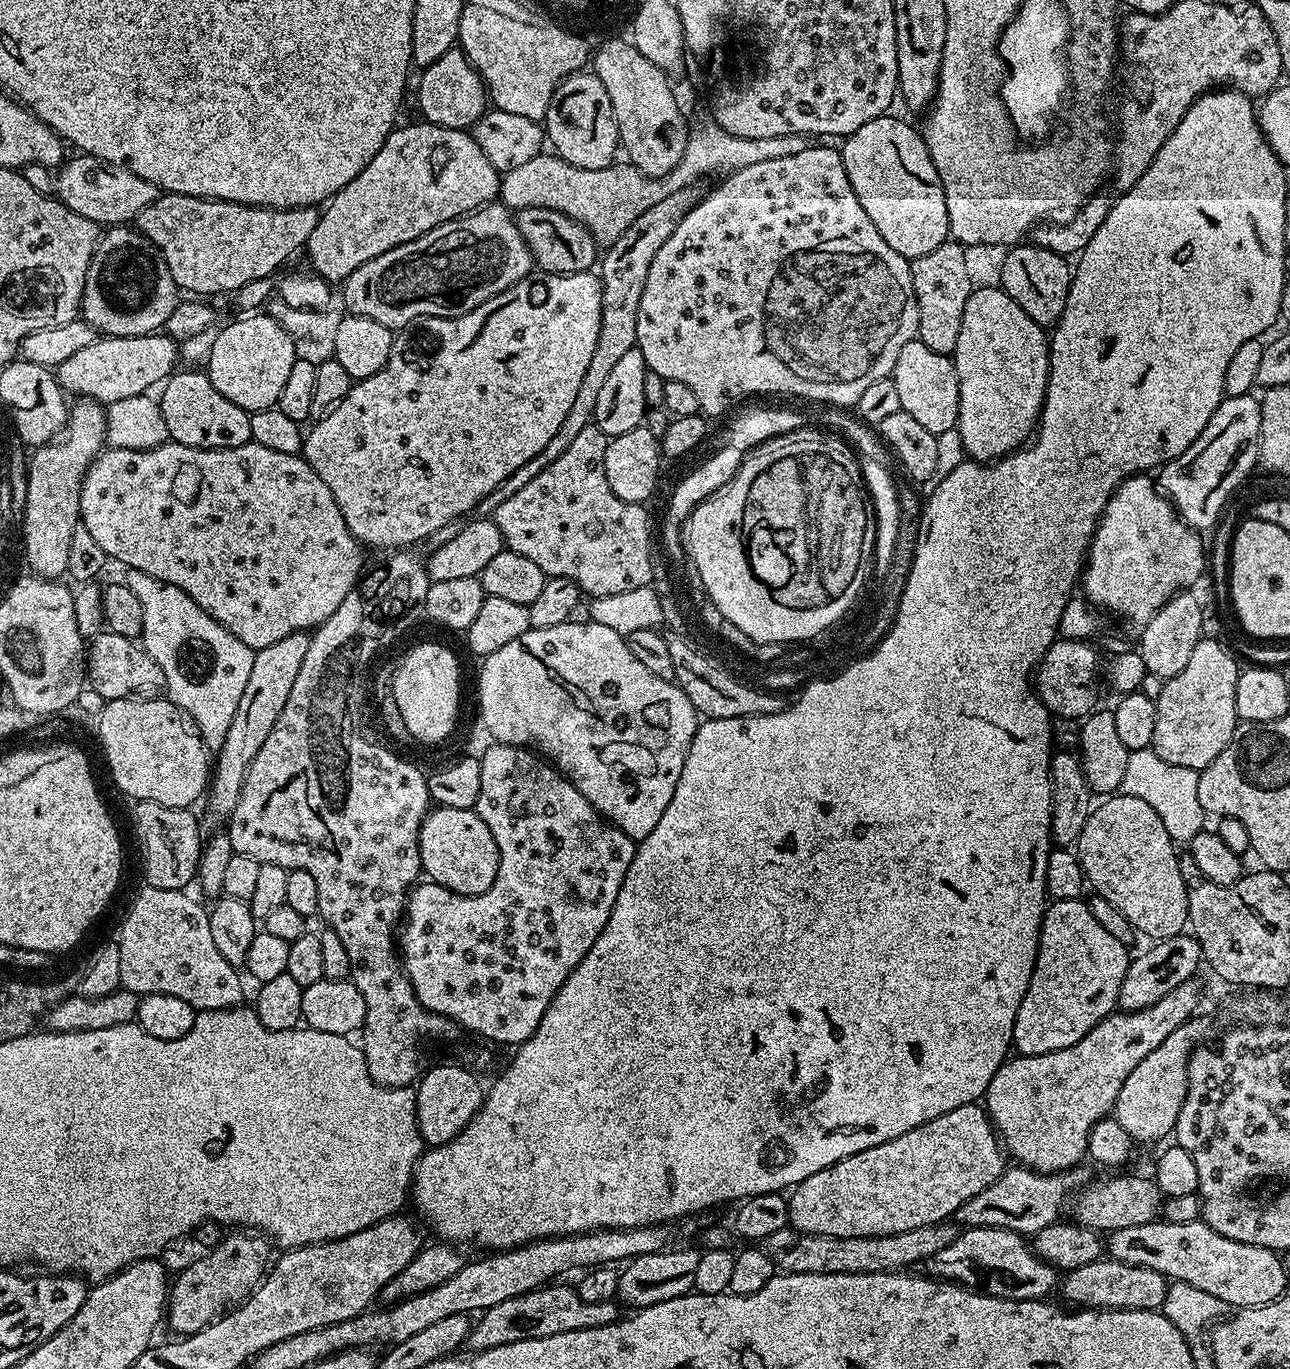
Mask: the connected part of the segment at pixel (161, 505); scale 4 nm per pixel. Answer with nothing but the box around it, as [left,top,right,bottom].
[80,442,365,650]

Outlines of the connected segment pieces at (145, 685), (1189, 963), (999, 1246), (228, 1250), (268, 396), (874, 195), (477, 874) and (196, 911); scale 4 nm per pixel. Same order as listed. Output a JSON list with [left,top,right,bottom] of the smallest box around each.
[[86,630,166,701],[1119,934,1202,1012],[922,1228,1058,1300],[166,1234,269,1337],[206,316,297,413],[842,115,950,262],[420,807,500,894],[118,886,244,1012]]

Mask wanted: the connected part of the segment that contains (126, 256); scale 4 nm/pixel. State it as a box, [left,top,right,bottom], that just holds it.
[80,226,181,336]

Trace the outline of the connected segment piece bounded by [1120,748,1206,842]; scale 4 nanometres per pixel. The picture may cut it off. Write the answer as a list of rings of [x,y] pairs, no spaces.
[[[1151,748],[1134,750],[1126,758],[1126,774],[1122,777],[1120,792],[1130,798],[1142,798],[1162,818],[1162,826],[1166,826],[1166,834],[1170,834],[1173,841],[1187,842],[1194,838],[1194,834],[1205,831],[1206,813],[1202,802],[1198,802],[1199,771],[1186,766],[1174,766],[1174,762],[1166,762]]]

